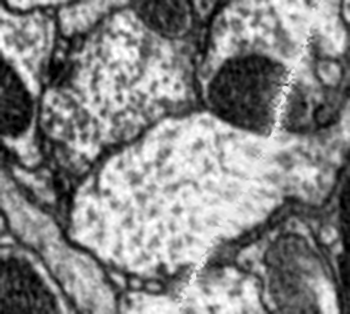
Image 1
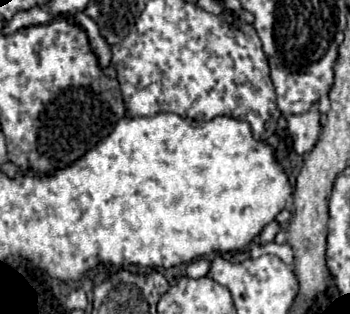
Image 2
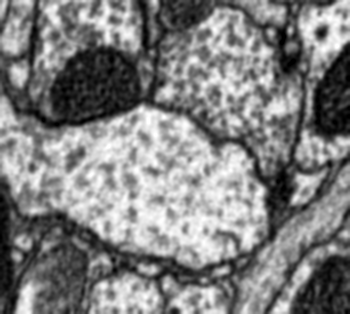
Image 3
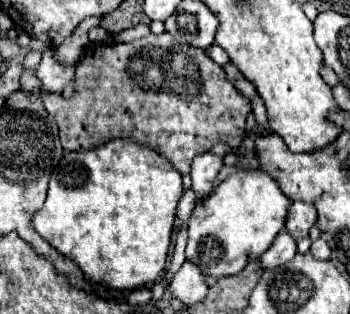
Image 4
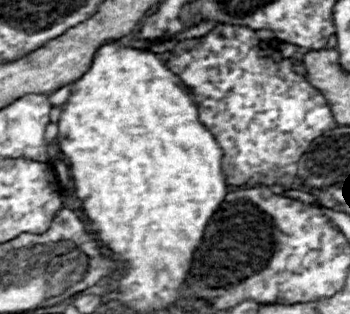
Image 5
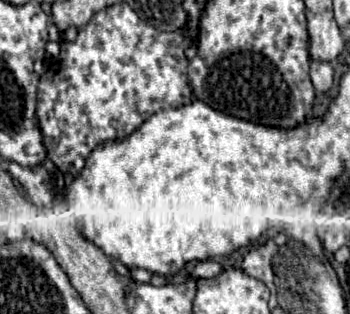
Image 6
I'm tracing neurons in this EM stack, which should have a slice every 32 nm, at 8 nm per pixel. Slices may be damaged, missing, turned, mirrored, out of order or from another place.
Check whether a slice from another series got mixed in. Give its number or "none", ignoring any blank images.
4

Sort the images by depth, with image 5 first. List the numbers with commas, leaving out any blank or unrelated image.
5, 1, 6, 3, 2

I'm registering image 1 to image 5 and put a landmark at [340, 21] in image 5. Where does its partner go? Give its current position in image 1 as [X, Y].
[27, 5]

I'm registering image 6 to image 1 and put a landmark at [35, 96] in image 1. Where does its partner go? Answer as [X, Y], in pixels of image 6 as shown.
[29, 91]

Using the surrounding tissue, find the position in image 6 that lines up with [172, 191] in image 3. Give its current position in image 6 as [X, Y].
[169, 192]

